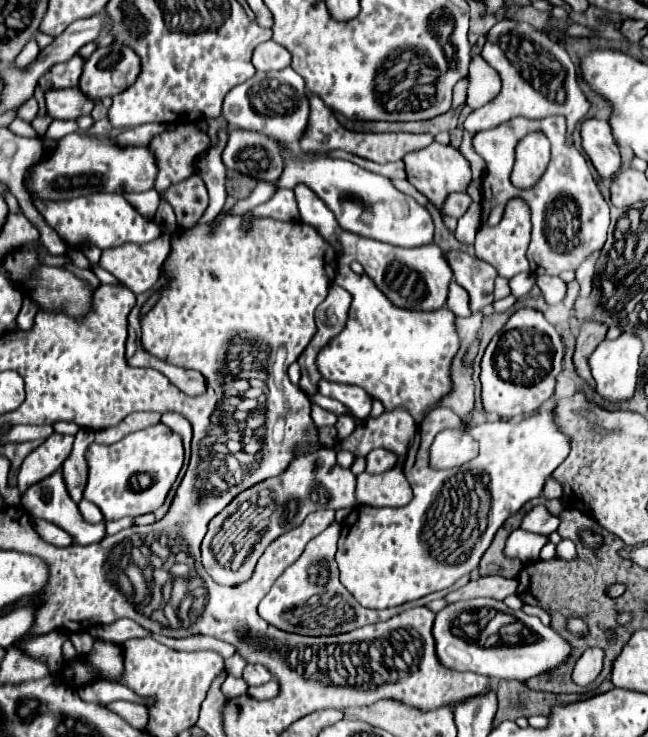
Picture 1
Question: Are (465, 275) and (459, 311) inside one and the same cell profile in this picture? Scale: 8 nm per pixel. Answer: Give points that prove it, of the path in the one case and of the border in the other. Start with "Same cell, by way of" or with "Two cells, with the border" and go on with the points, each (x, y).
Two cells, with the border (453, 280), (456, 280), (468, 292), (471, 313)

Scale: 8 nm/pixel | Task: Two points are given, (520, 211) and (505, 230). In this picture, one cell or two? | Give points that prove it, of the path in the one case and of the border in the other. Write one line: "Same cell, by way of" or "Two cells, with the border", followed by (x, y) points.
Same cell, by way of (513, 219)

